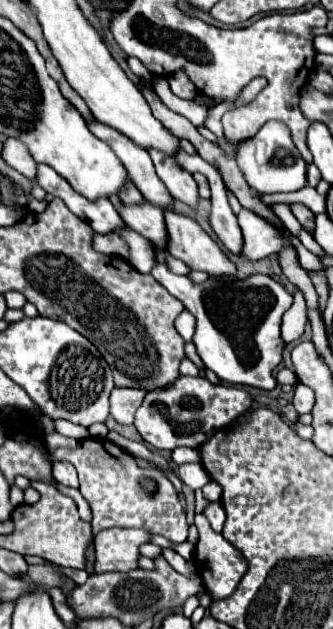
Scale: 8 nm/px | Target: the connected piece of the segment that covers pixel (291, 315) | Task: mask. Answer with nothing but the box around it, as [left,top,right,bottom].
[283,290,307,344]

